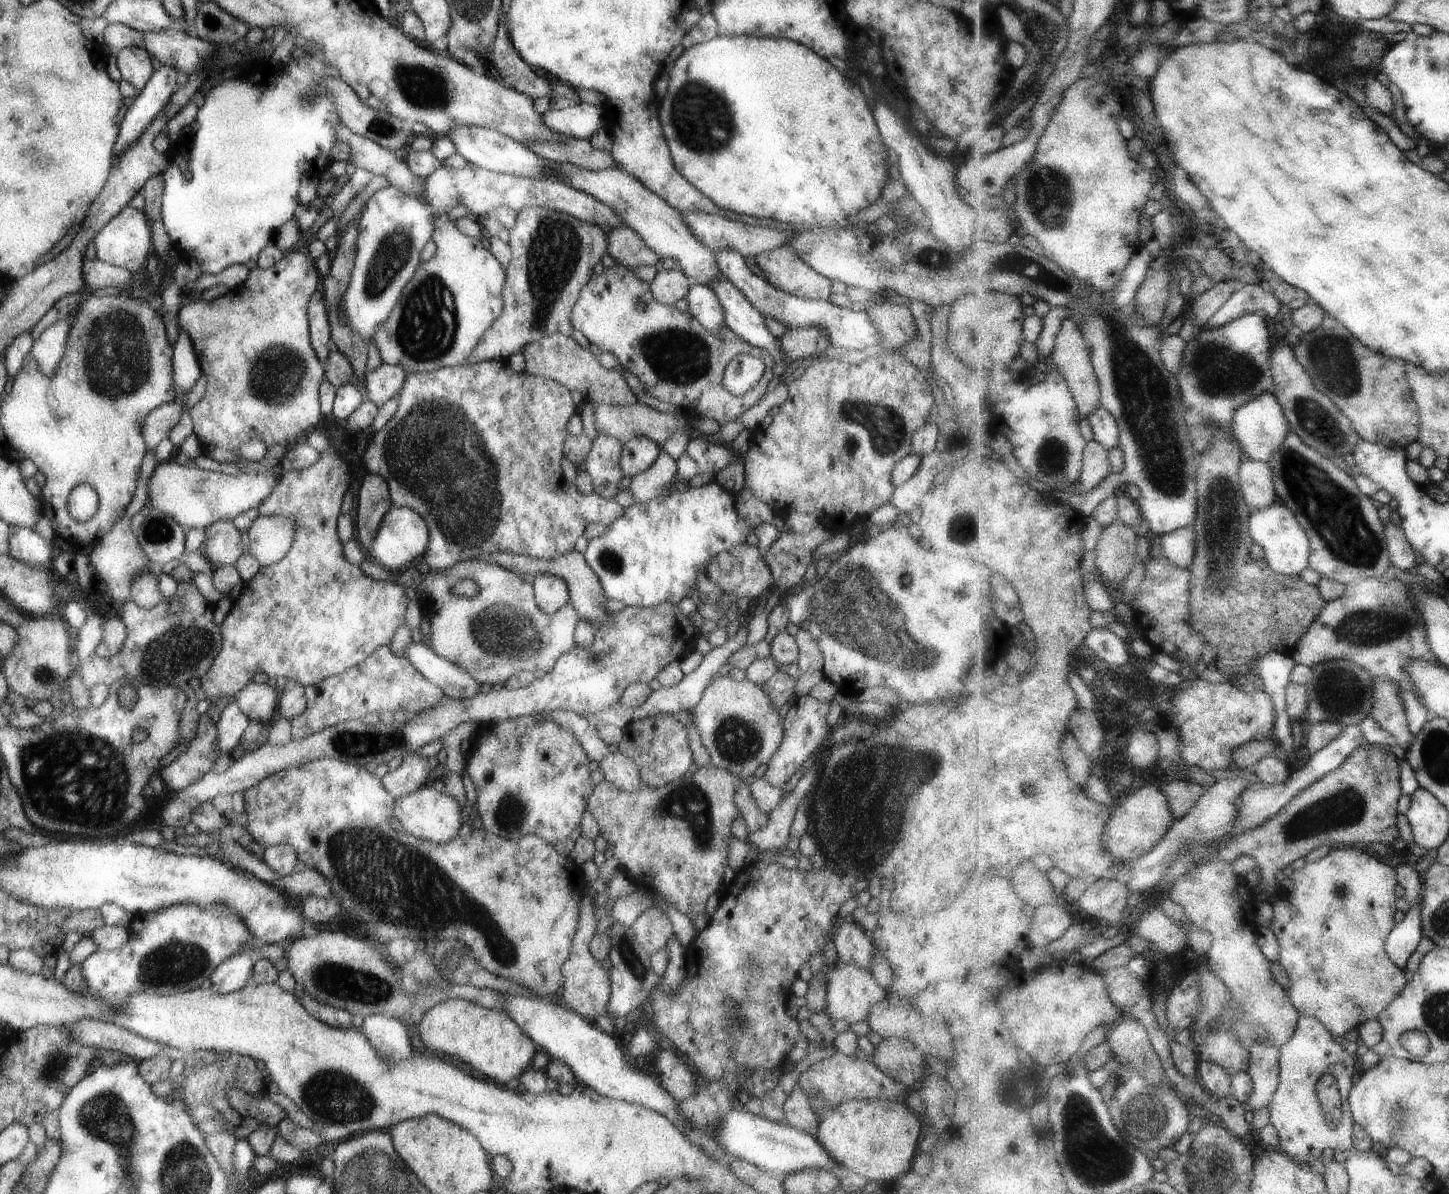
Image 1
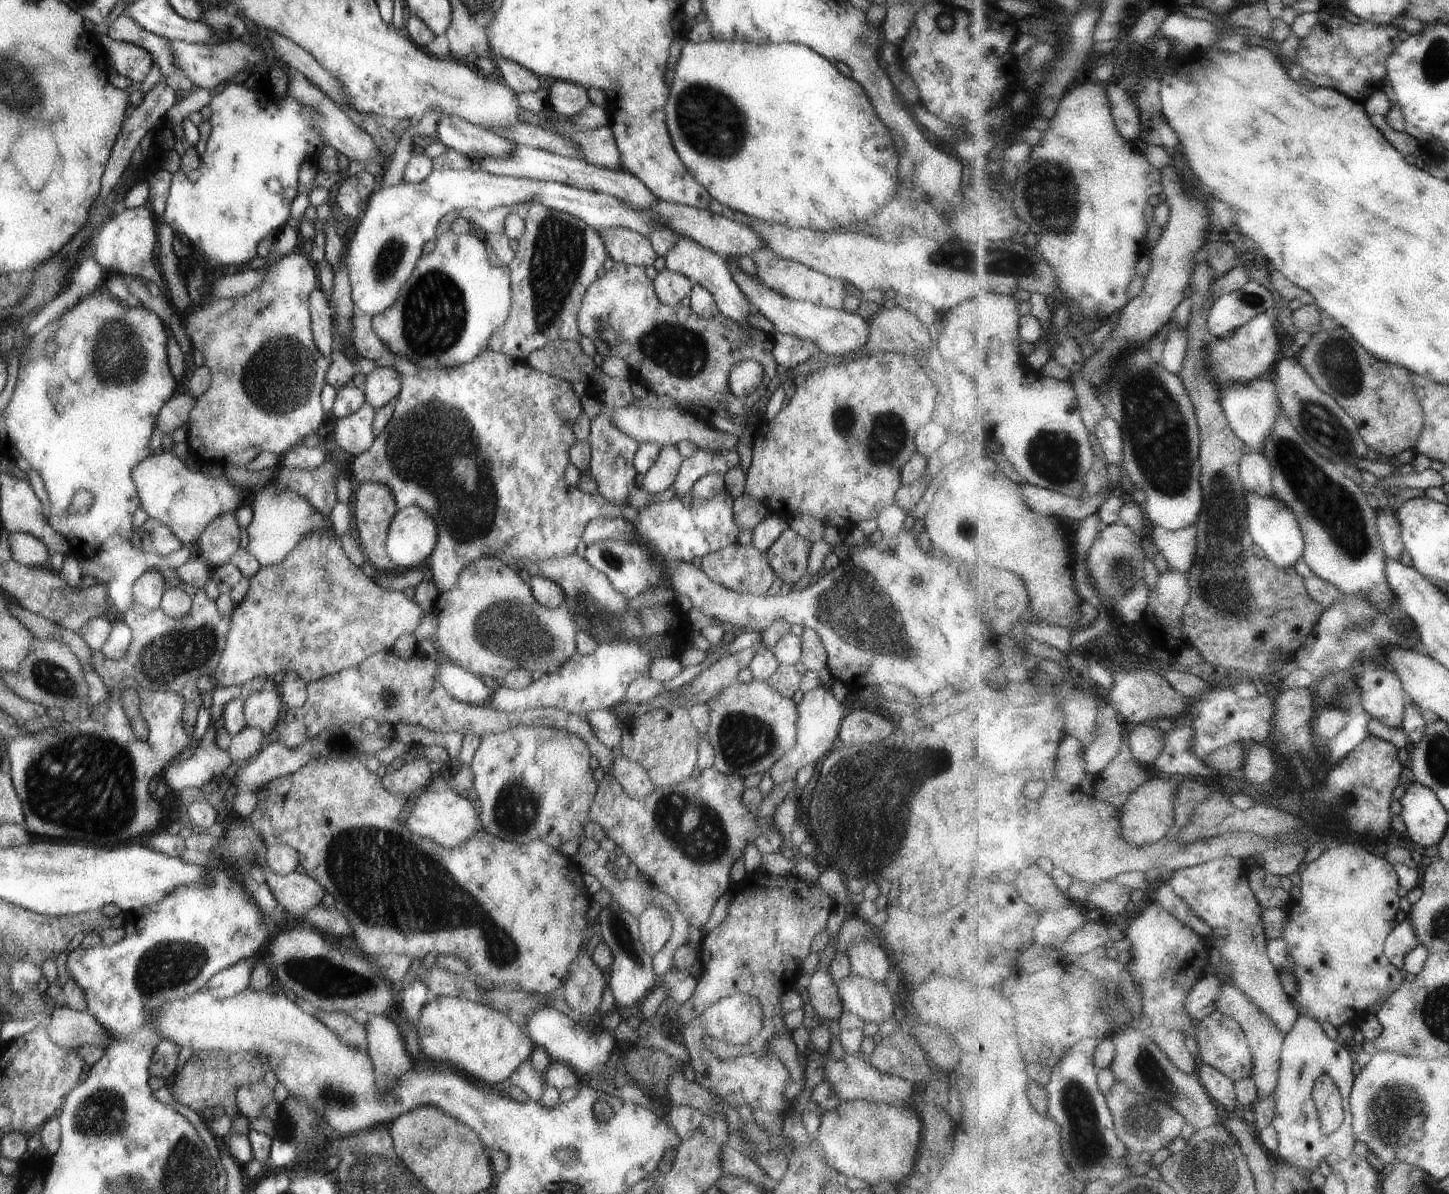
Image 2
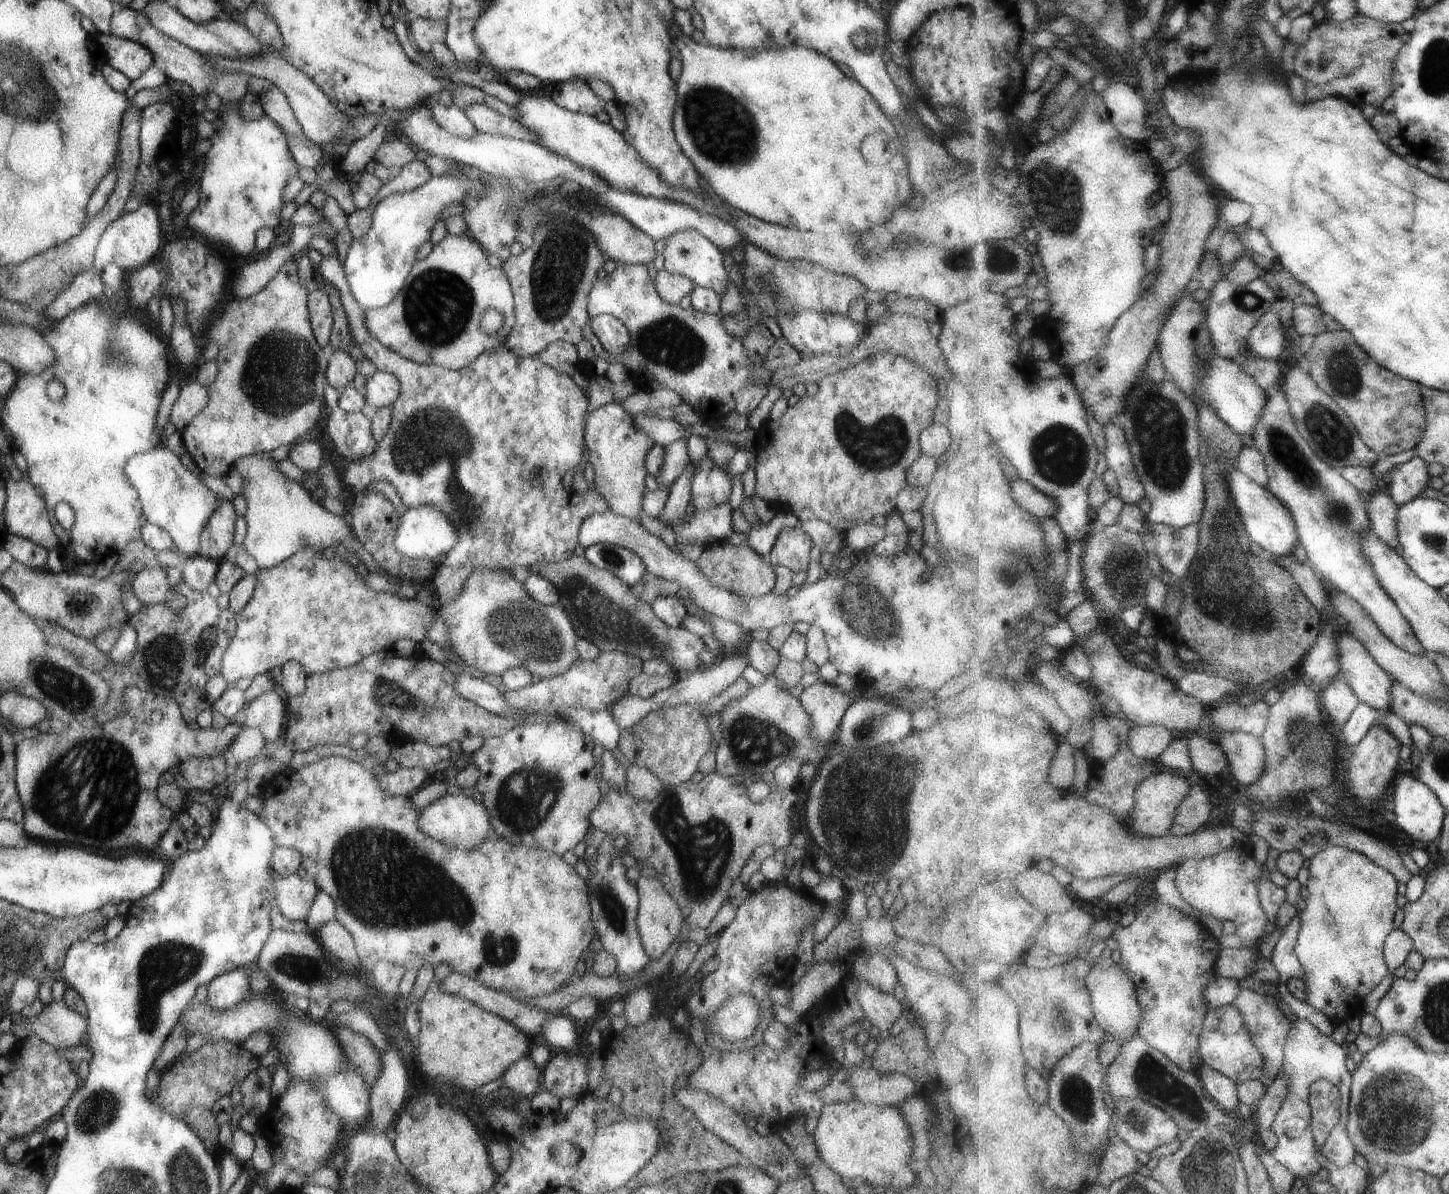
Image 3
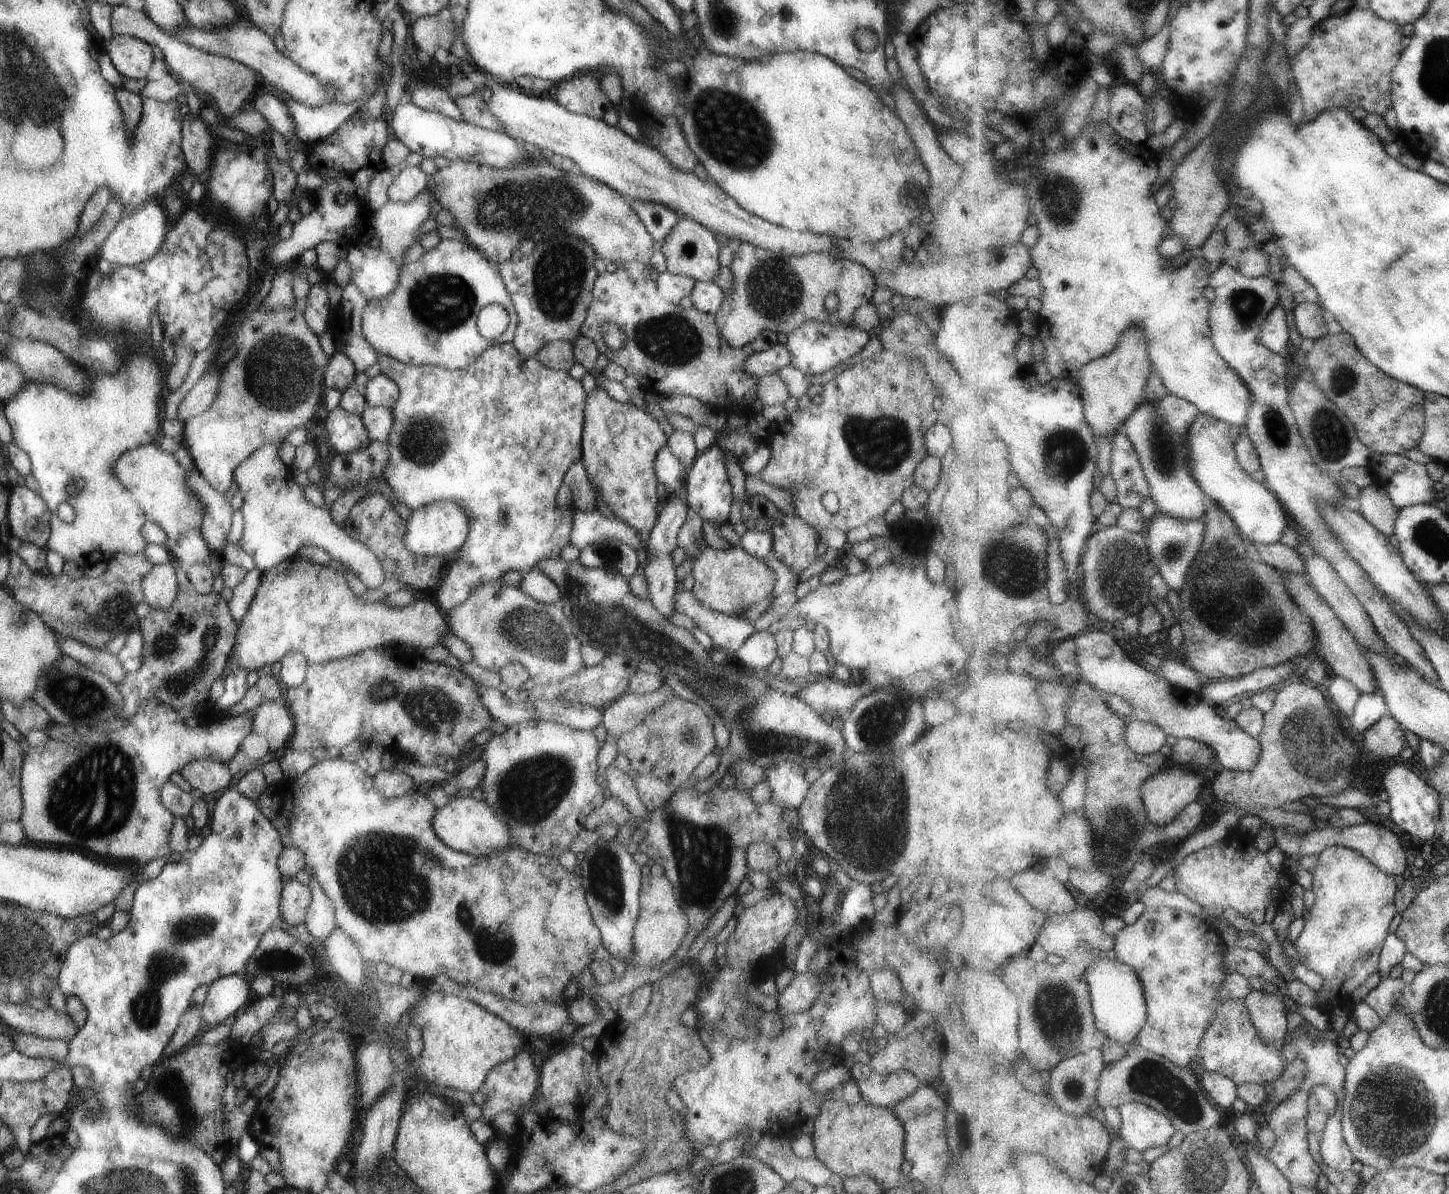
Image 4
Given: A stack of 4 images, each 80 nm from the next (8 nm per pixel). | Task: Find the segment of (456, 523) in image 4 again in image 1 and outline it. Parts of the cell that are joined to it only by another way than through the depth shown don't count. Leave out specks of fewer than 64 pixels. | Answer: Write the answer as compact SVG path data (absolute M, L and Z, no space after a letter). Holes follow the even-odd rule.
M393 507L380 520L374 539L368 544L366 558L378 563L385 570L397 572L426 551L429 531L424 520L409 507Z

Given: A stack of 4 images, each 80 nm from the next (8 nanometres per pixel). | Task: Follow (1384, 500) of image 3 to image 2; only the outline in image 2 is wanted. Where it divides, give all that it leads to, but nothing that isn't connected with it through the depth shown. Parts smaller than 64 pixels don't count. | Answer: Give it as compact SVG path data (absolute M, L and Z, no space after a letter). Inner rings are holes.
M1391 507L1377 511L1378 531L1383 543L1384 552L1395 560L1401 560L1403 550L1406 546L1402 537L1402 528L1398 519L1398 511L1393 511Z

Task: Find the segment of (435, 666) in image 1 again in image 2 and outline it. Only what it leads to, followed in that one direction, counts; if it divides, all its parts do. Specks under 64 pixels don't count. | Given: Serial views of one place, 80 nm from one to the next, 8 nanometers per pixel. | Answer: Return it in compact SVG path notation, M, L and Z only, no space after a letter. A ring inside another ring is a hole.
M438 658L435 662L439 683L455 700L475 706L490 700L493 690L485 686L478 676L445 658Z

